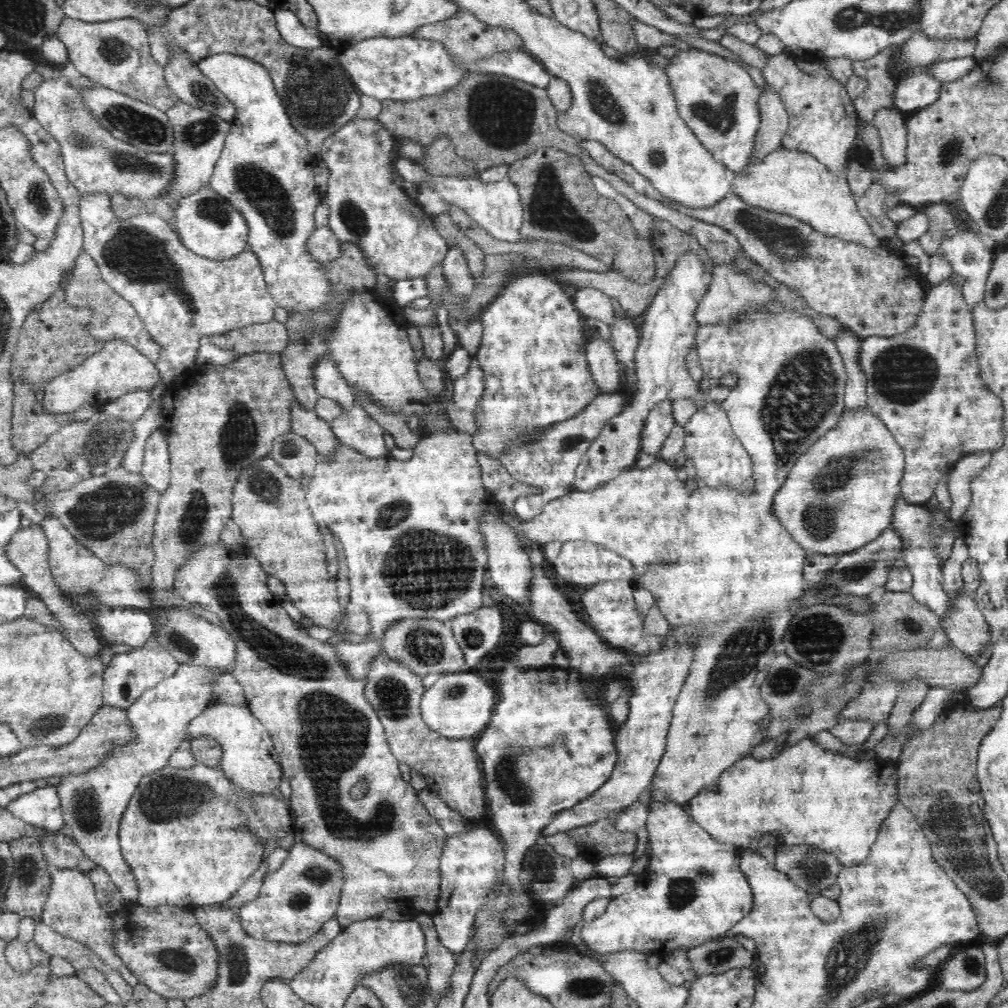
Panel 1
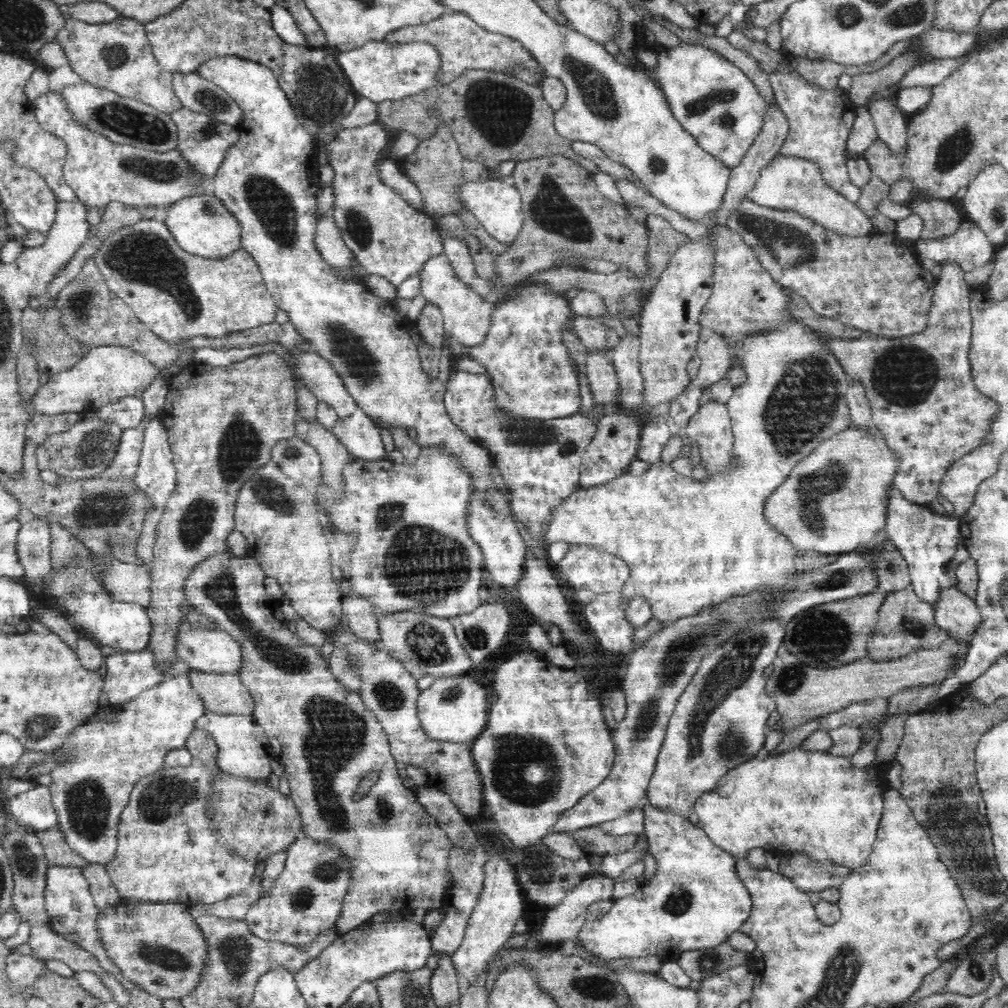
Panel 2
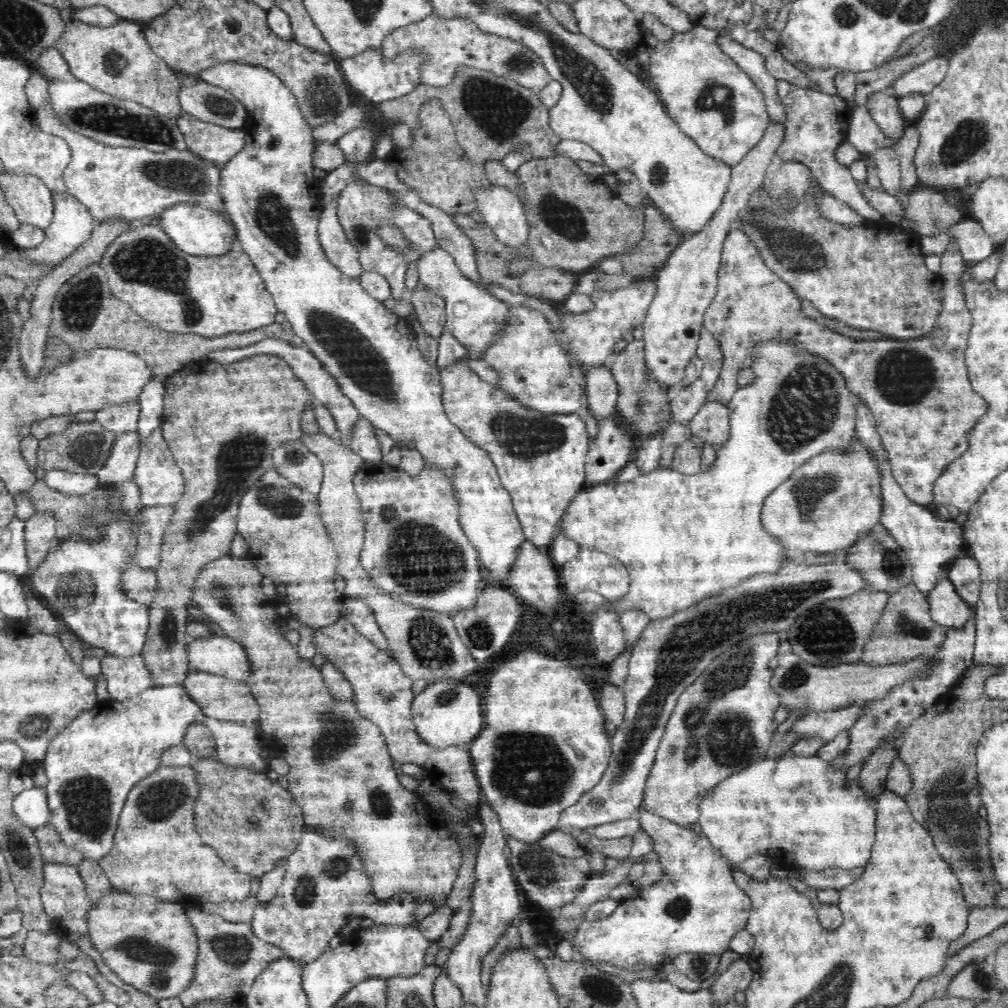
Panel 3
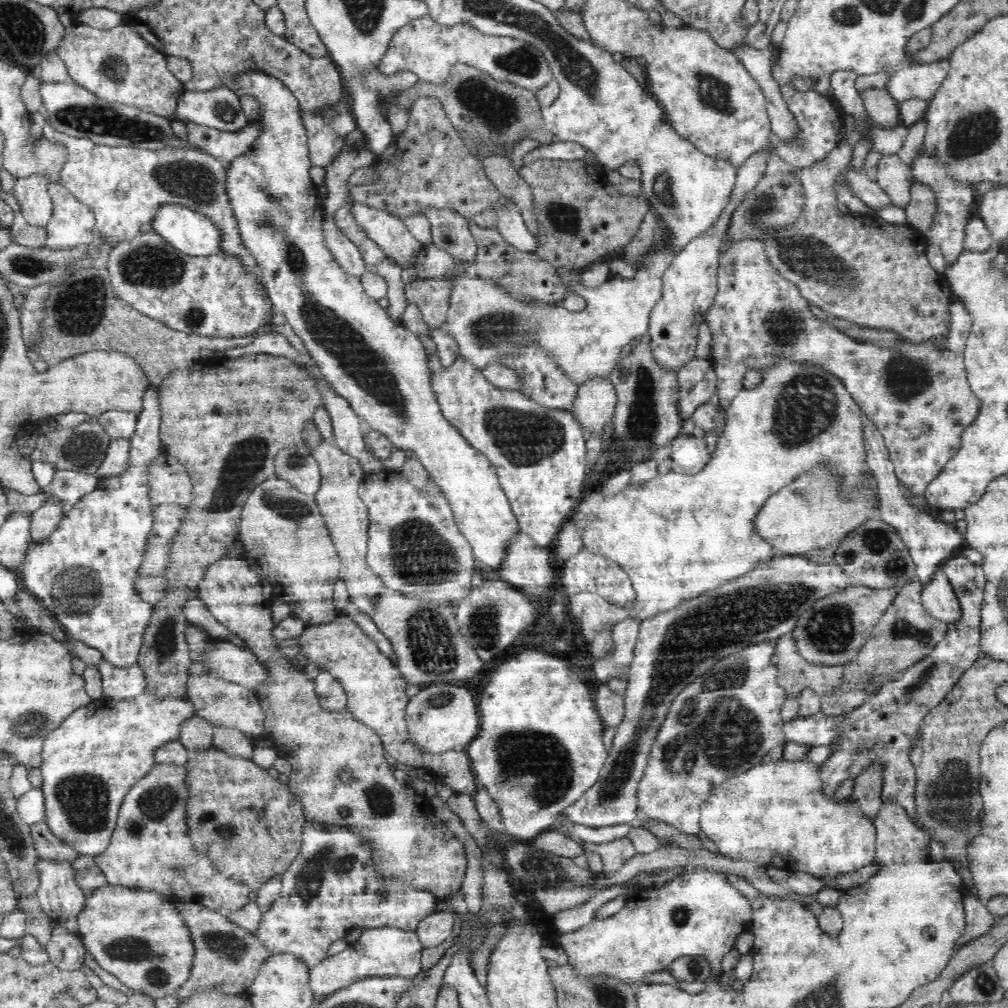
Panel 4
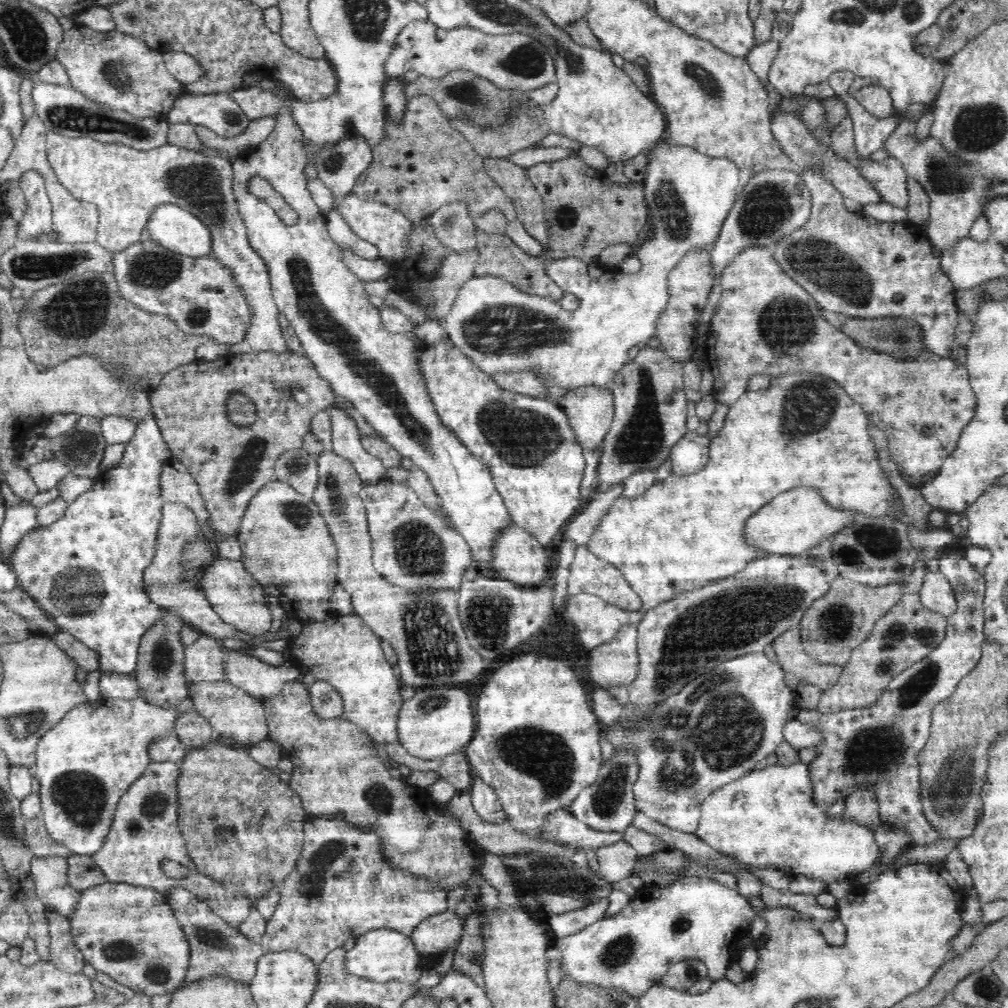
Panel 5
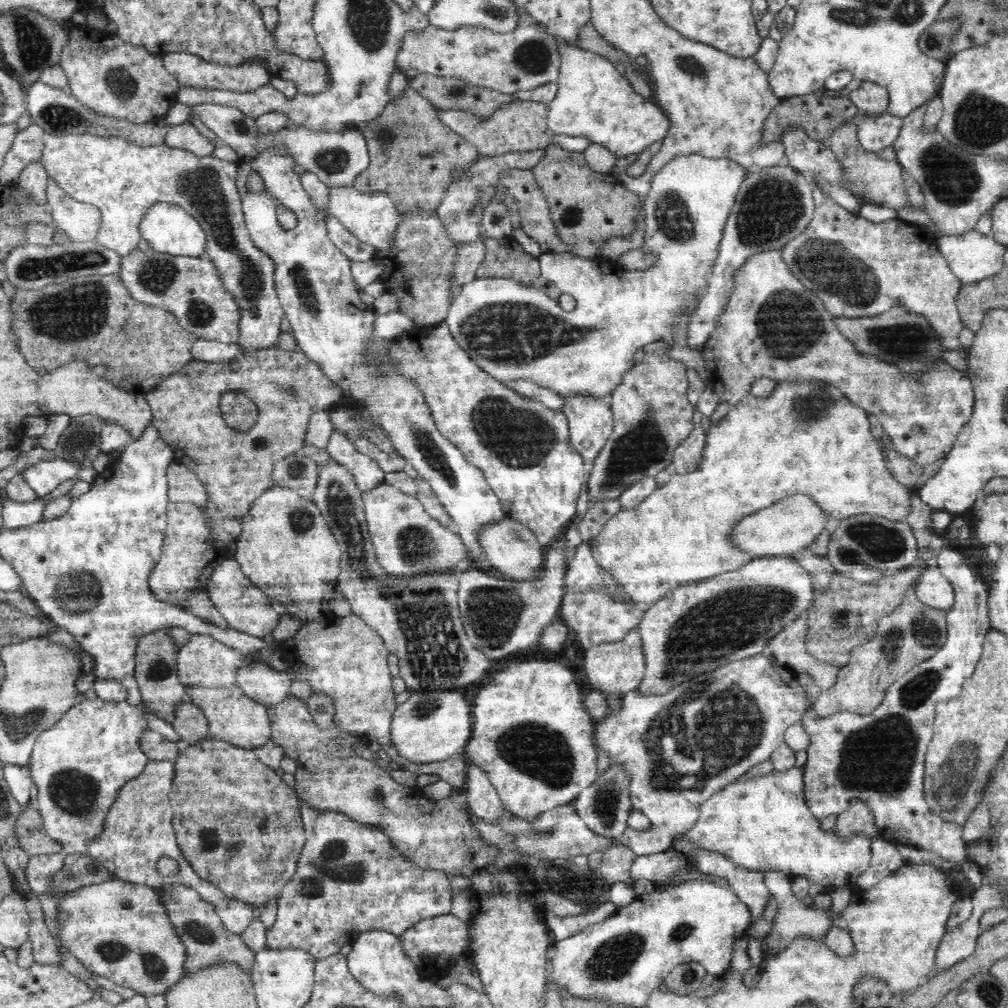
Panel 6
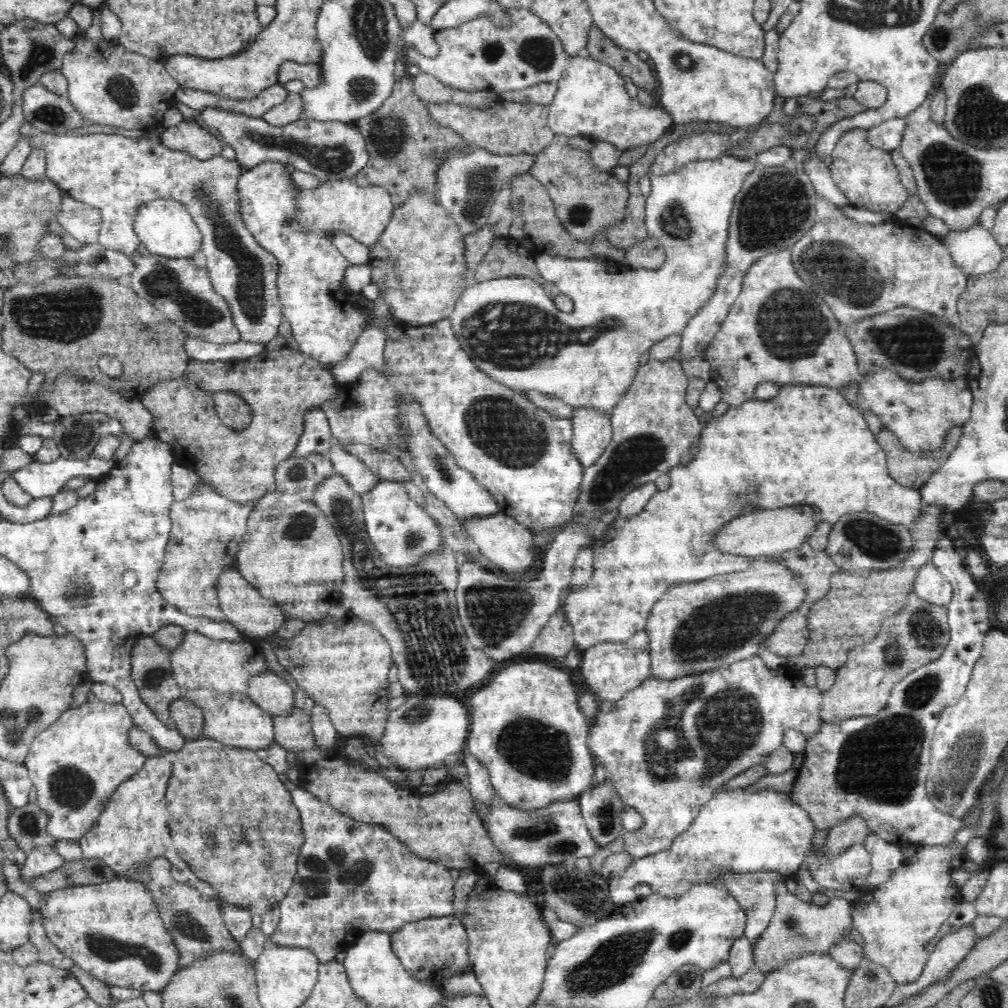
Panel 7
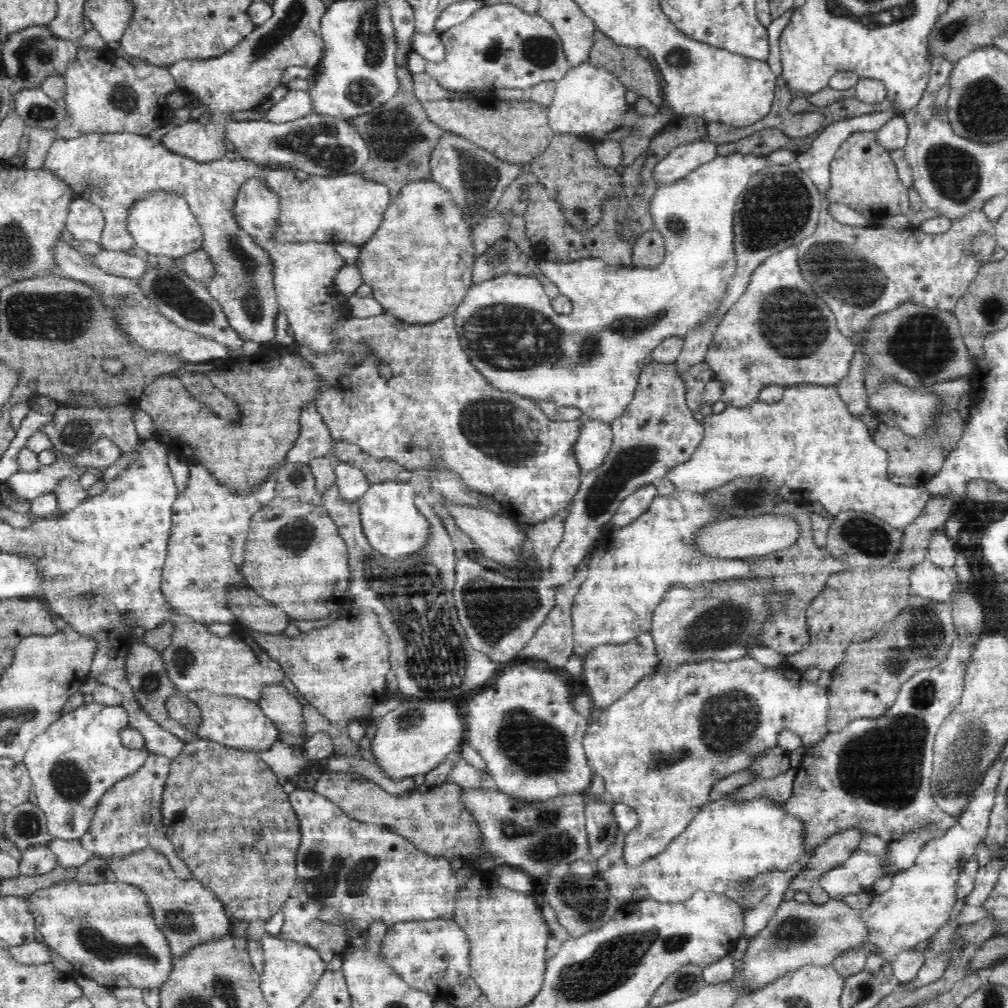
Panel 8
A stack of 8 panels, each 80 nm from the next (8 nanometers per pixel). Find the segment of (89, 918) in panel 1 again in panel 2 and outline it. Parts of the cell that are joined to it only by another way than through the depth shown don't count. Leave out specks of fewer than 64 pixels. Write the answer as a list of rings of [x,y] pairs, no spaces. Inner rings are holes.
[[[49,865],[47,870],[45,903],[48,911],[48,925],[54,932],[63,936],[66,940],[76,943],[80,948],[91,952],[98,959],[99,965],[111,974],[124,988],[132,990],[136,987],[131,980],[126,980],[122,971],[110,960],[105,948],[101,945],[98,931],[97,918],[99,908],[95,905],[89,882],[83,875],[80,867]]]

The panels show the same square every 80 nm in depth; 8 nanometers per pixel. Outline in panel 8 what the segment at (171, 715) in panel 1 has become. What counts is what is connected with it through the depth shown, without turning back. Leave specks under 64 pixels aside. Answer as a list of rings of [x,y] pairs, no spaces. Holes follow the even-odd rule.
[[[92,702],[61,716],[32,740],[23,761],[33,782],[38,808],[46,815],[47,829],[53,838],[76,840],[84,836],[98,801],[108,788],[126,775],[136,772],[145,763],[150,753],[147,748],[131,749],[122,744],[119,730],[128,726],[129,715],[123,705],[106,706]]]

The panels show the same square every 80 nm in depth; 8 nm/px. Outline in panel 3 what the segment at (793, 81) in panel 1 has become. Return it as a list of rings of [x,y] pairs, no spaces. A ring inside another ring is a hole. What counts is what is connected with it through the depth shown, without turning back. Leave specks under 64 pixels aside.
[[[780,79],[776,80],[776,84],[777,93],[787,113],[785,138],[777,148],[777,155],[784,163],[796,162],[806,165],[825,192],[849,204],[860,216],[867,220],[879,218],[879,212],[864,198],[861,187],[851,176],[849,168],[838,164],[835,159],[836,149],[847,138],[851,112],[854,112],[848,102],[838,96],[837,92],[830,95],[809,86],[802,88]]]

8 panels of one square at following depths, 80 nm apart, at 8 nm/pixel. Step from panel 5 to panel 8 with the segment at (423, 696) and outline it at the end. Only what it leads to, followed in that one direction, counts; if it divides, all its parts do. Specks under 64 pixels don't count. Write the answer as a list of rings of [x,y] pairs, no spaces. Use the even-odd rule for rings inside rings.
[[[405,699],[370,733],[372,754],[385,775],[398,782],[446,766],[446,756],[458,752],[466,739],[466,728],[465,718],[448,700]]]

